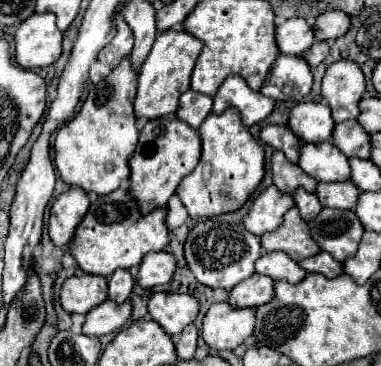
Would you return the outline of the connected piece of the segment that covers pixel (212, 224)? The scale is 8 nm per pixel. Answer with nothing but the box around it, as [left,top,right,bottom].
[185,217,263,291]

